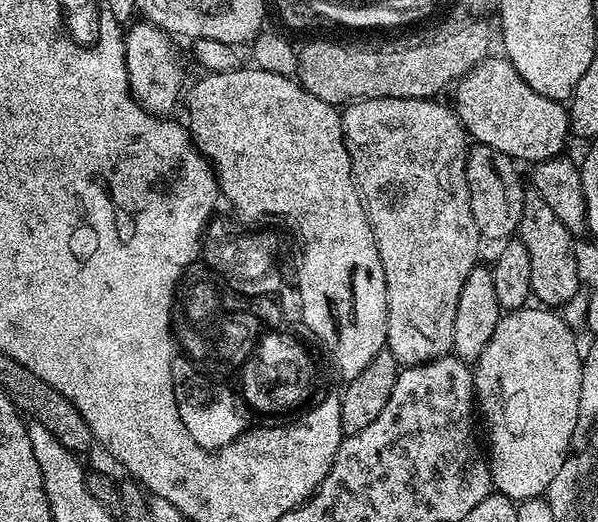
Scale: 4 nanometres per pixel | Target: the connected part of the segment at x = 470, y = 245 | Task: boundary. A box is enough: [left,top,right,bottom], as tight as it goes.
[341,98,480,365]

